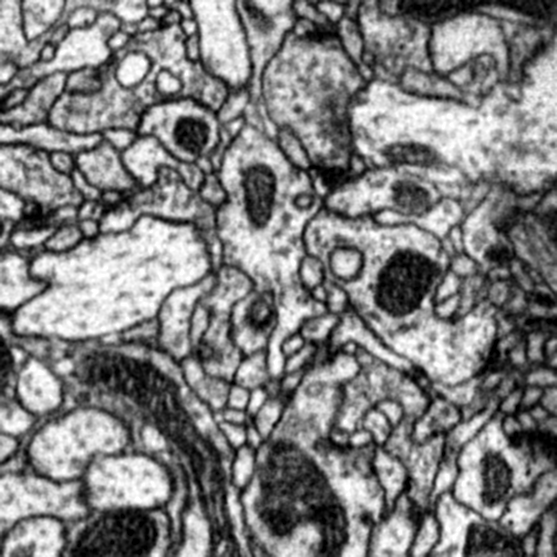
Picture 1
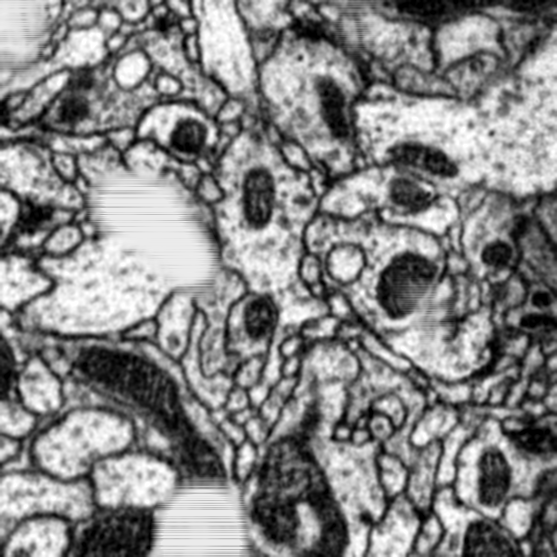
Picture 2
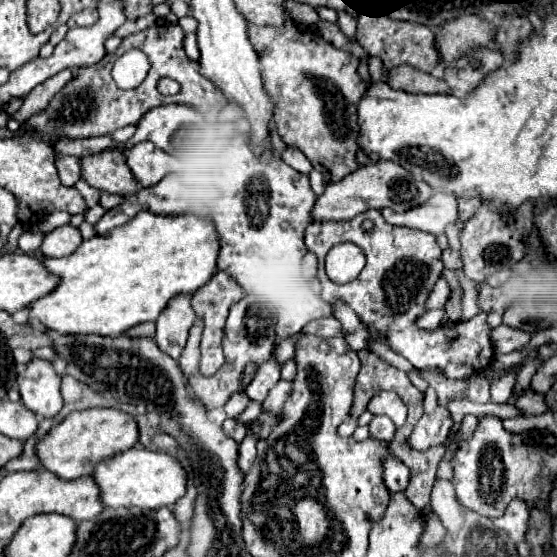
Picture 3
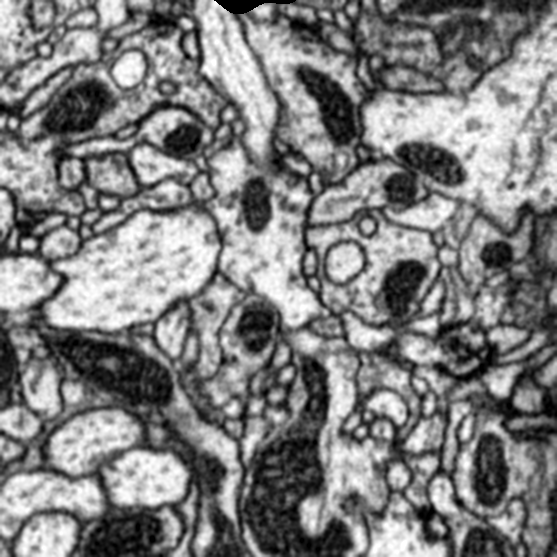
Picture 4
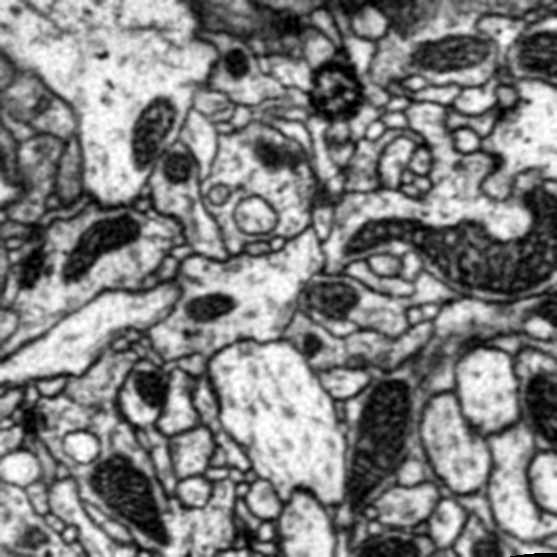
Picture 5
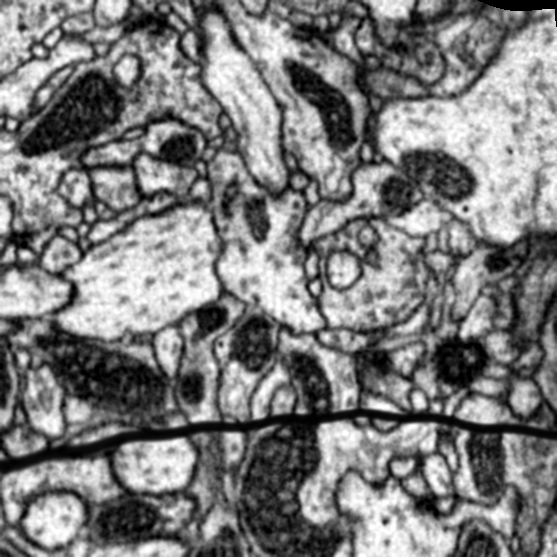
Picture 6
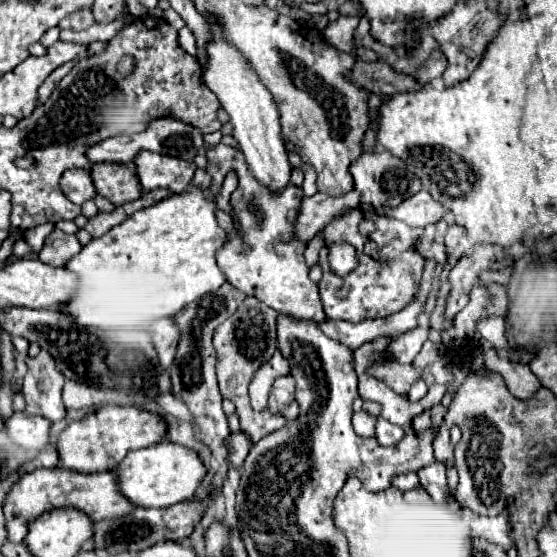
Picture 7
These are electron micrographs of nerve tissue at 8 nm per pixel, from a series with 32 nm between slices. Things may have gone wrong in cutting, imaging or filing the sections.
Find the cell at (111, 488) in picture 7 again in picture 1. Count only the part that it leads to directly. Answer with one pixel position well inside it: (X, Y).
(14, 497)

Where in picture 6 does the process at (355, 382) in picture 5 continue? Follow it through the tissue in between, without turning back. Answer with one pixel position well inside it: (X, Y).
(168, 346)

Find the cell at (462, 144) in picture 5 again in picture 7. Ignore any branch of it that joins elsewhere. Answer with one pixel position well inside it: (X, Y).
(406, 481)

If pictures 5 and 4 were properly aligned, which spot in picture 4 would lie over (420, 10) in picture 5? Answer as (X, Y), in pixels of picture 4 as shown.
(534, 442)

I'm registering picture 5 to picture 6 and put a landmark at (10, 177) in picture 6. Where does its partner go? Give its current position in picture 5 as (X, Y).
(194, 555)

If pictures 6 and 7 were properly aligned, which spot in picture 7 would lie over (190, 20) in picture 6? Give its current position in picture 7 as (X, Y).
(190, 17)

